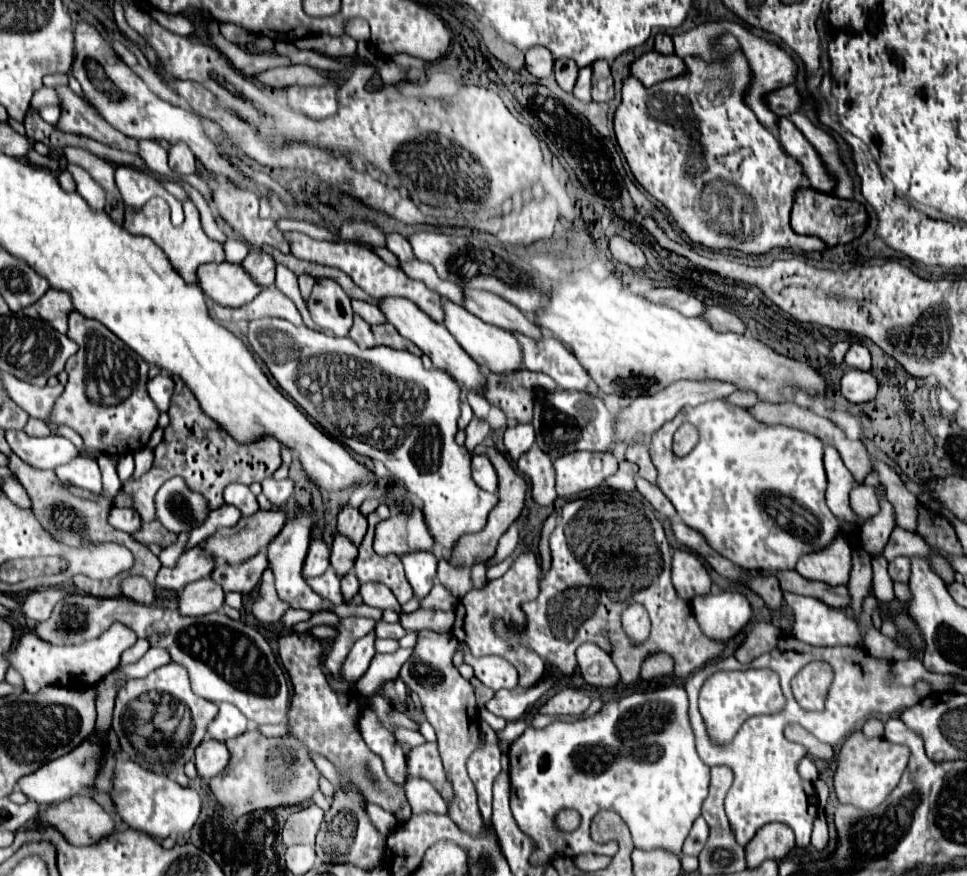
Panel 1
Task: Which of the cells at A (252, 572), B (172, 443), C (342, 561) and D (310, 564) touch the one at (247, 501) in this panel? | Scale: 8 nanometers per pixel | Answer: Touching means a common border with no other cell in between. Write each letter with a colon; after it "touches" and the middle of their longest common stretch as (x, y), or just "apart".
A: apart
B: touches (232, 483)
C: apart
D: apart

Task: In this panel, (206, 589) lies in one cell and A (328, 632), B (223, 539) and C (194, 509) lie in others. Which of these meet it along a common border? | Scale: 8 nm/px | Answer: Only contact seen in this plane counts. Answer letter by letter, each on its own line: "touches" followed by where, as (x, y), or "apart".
A: apart
B: apart
C: apart

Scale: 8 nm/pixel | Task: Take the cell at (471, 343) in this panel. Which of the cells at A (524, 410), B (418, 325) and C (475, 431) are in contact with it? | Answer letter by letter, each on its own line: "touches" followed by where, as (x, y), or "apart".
A: touches (505, 372)
B: touches (464, 349)
C: apart

